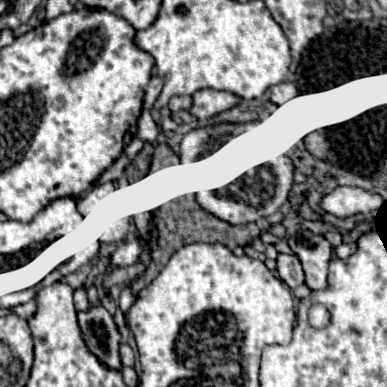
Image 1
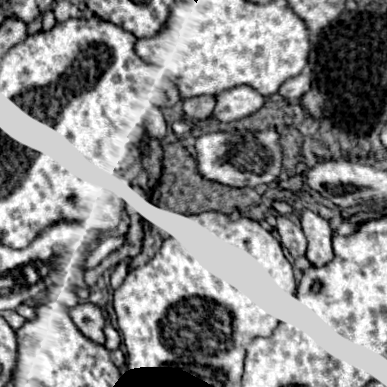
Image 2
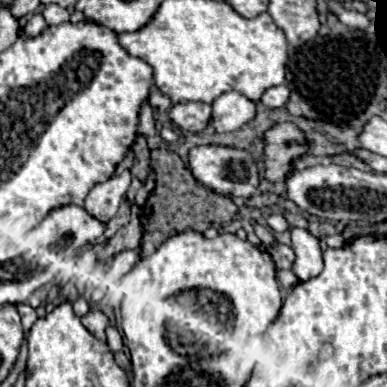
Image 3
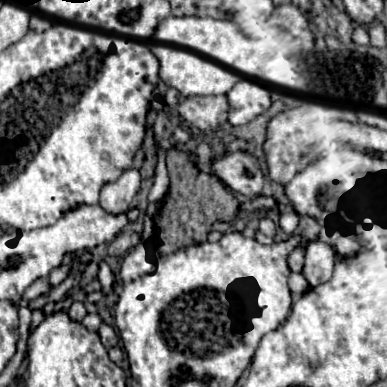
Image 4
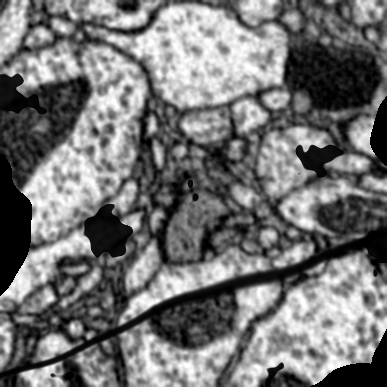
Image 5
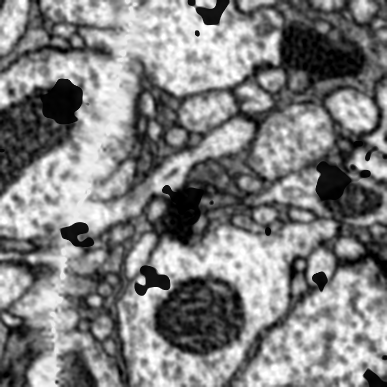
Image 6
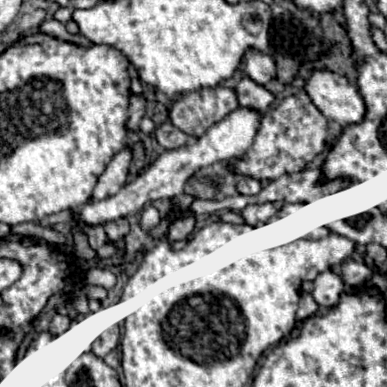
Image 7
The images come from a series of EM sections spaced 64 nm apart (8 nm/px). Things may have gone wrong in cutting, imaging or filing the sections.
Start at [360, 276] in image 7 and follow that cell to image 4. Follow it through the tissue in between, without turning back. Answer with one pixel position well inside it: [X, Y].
[347, 248]

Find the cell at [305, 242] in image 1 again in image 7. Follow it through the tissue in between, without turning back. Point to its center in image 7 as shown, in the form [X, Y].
[329, 288]

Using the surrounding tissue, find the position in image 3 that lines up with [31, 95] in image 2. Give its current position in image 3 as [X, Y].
[20, 98]

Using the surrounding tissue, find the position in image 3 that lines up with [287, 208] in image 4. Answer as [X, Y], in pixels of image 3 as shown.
[277, 208]

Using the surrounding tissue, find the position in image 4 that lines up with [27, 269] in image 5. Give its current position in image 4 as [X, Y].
[27, 255]

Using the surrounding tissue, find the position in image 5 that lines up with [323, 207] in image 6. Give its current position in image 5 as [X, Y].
[326, 224]

